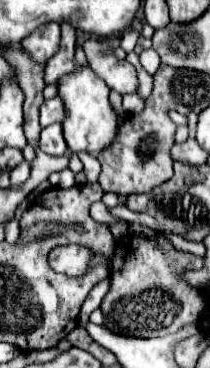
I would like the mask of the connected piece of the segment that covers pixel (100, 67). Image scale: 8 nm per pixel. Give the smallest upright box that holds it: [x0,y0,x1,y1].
[83,37,137,95]

